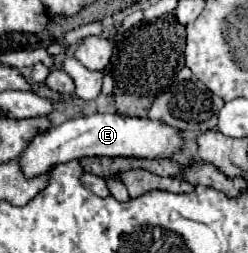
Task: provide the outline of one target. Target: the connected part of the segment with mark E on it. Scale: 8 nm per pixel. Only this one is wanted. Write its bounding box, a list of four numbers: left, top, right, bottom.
[17,113,183,179]

